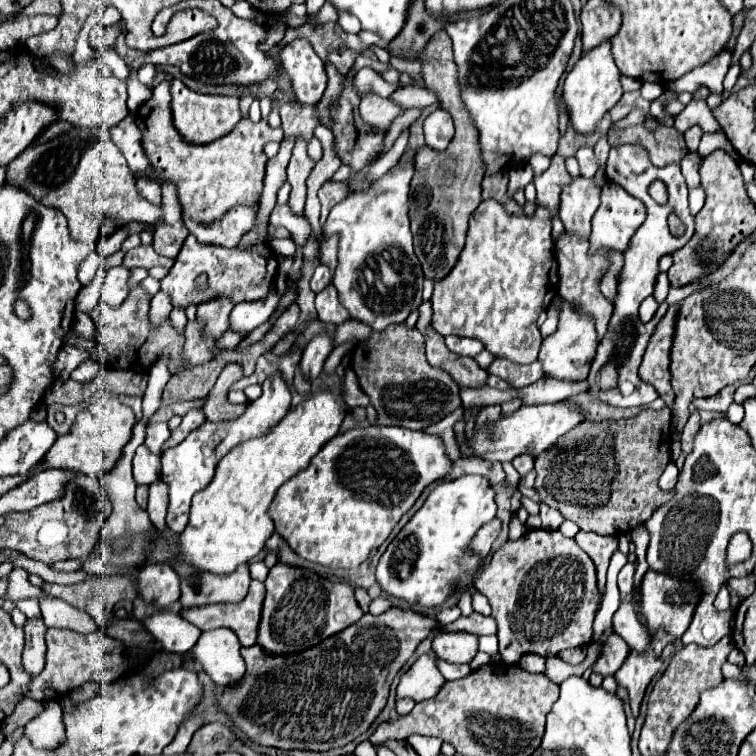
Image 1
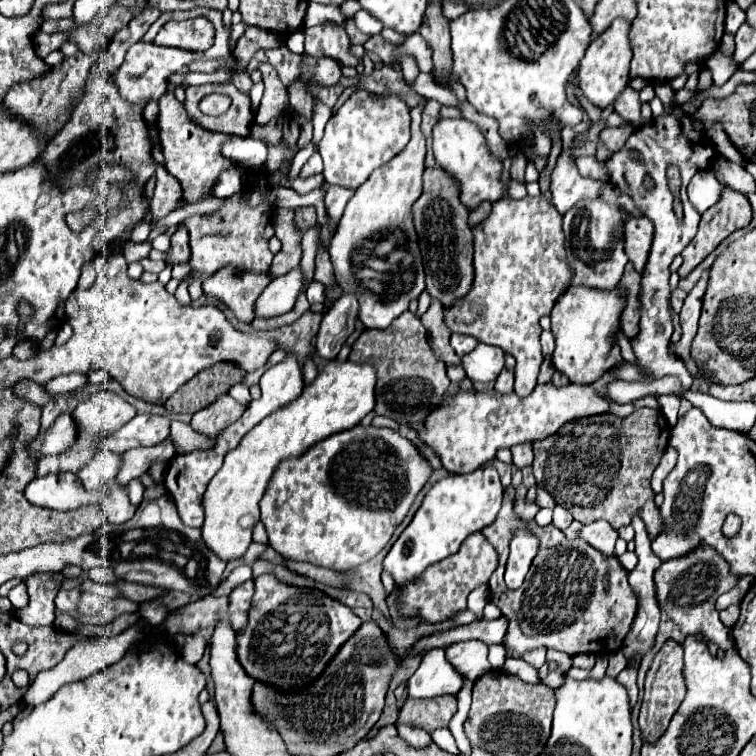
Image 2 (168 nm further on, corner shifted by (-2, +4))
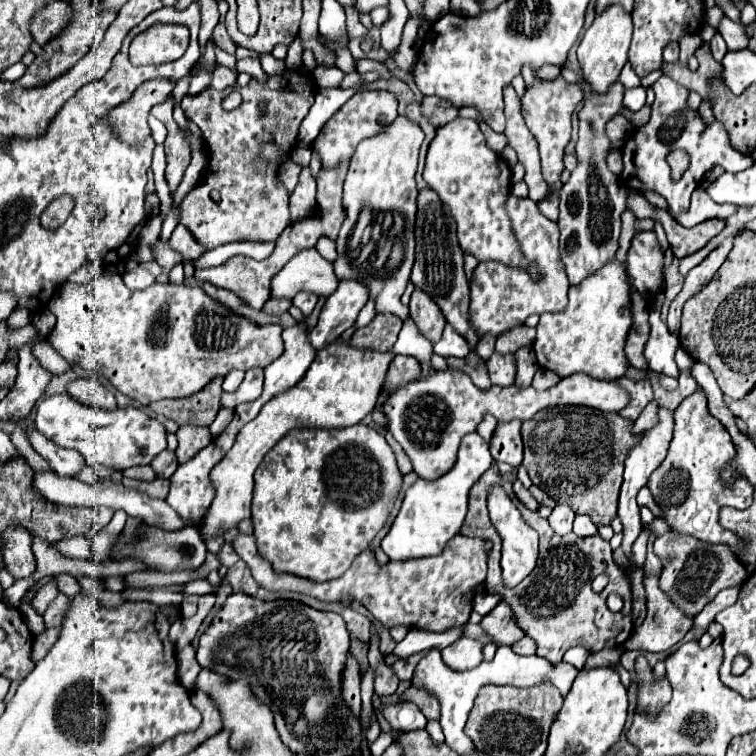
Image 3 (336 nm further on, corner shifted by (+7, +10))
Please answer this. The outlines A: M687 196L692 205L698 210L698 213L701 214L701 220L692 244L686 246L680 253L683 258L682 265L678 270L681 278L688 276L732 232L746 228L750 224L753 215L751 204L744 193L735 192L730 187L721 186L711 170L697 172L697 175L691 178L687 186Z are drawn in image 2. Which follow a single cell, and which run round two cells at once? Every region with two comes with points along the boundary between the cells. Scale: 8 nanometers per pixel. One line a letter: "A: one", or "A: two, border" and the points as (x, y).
A: two, border (723, 187), (718, 201), (701, 215)

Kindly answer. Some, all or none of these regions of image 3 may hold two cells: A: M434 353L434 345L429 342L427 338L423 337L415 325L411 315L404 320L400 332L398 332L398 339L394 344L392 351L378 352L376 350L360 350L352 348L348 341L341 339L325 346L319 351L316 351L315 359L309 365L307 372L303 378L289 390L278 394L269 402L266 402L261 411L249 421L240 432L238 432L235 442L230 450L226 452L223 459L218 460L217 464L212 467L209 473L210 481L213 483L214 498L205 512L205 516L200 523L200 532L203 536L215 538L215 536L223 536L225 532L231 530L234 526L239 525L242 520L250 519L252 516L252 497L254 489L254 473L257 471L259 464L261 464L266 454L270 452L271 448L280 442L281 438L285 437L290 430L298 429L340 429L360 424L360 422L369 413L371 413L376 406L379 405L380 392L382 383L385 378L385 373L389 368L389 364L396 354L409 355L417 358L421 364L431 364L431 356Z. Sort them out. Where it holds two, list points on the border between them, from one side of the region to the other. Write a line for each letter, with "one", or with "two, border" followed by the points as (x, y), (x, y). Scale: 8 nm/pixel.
A: one

